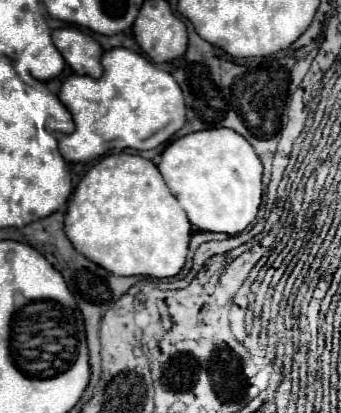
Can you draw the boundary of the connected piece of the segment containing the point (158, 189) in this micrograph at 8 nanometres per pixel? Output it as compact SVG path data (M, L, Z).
M110 153L82 177L72 193L64 219L64 231L76 251L86 255L100 267L106 267L106 271L114 275L142 275L158 279L174 277L184 267L188 241L192 235L190 221L170 193L158 167L134 153Z

